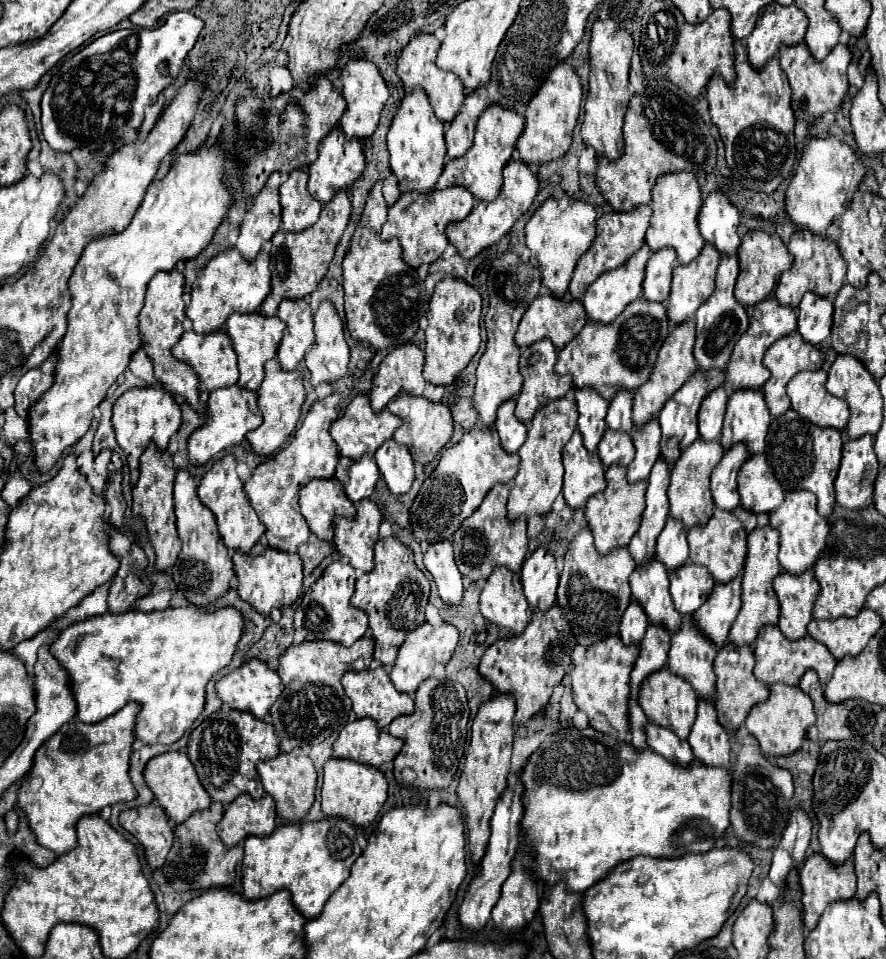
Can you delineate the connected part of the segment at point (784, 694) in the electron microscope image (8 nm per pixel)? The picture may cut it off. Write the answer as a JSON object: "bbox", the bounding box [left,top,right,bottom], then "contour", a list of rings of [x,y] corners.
{"bbox":[746,684,816,756],"contour":[[[772,684],[768,700],[756,704],[748,712],[746,728],[758,740],[764,756],[786,756],[800,748],[802,740],[806,738],[806,730],[808,726],[812,726],[814,720],[816,716],[814,716],[812,700],[808,700],[808,696],[804,696],[804,692],[800,692],[798,686]]]}

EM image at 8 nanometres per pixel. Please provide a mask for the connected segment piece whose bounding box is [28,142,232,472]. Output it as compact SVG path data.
M220 142L210 146L202 146L196 152L184 154L176 158L170 166L168 174L160 182L152 182L146 190L144 202L136 210L132 222L126 230L110 236L102 236L92 240L70 278L72 292L72 308L68 312L68 330L58 346L58 366L54 372L54 386L44 394L40 402L36 402L30 410L30 438L34 442L36 452L36 468L40 472L48 472L62 452L78 442L90 428L92 410L104 400L108 388L116 382L116 378L128 368L132 354L142 346L138 332L138 314L144 306L144 294L148 282L156 272L172 270L180 260L196 258L216 234L220 222L226 218L226 212L232 204L230 184L224 176L224 152Z

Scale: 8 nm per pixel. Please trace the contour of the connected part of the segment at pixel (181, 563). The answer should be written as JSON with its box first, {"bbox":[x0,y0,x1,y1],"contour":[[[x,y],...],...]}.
{"bbox":[172,470,234,606],"contour":[[[188,470],[176,472],[174,510],[176,510],[178,534],[182,538],[182,552],[180,552],[180,558],[176,560],[176,564],[172,566],[172,578],[188,602],[192,602],[194,606],[208,606],[230,588],[234,568],[232,568],[232,558],[218,534],[216,518],[214,518],[212,510],[206,508],[198,500],[196,482]]]}

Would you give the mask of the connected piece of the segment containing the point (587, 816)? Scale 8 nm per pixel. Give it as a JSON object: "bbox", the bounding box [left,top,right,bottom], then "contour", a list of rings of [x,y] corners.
{"bbox":[522,728,732,892],"contour":[[[594,728],[588,730],[566,730],[566,732],[558,732],[552,734],[550,738],[546,738],[540,748],[530,756],[524,774],[522,774],[526,792],[524,792],[524,816],[522,816],[522,828],[524,828],[524,842],[534,846],[536,850],[536,866],[534,866],[534,874],[546,882],[552,884],[556,880],[566,880],[568,890],[570,892],[584,892],[590,886],[594,886],[600,878],[604,878],[612,868],[616,868],[618,864],[634,858],[634,856],[652,856],[652,858],[678,858],[684,854],[698,854],[698,852],[708,852],[712,850],[714,842],[720,840],[726,832],[726,828],[730,826],[730,808],[732,808],[732,788],[730,788],[730,780],[732,780],[732,772],[730,768],[724,766],[706,766],[700,760],[692,760],[690,766],[678,766],[672,764],[668,760],[664,760],[660,754],[652,752],[650,748],[632,748],[630,742],[622,742],[616,740],[614,736],[602,734]]]}

